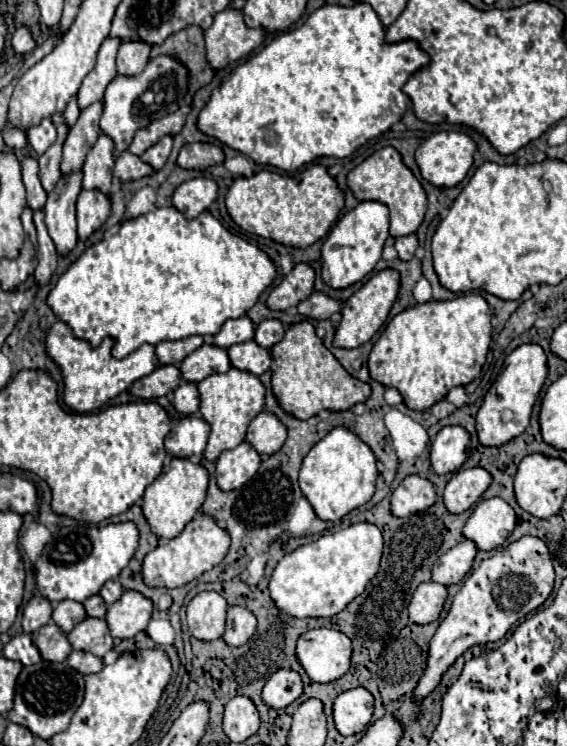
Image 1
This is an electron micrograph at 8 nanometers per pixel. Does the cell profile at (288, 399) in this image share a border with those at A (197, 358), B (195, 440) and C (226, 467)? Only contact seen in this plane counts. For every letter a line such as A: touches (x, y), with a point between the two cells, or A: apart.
A: apart
B: apart
C: apart

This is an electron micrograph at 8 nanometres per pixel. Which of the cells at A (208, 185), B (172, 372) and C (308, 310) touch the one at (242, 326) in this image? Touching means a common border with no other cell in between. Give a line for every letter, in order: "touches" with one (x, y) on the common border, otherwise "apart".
A: apart
B: apart
C: apart

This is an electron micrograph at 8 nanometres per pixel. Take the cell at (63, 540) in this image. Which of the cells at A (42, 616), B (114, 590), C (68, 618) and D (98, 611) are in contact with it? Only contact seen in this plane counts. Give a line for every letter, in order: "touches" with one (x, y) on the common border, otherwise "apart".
A: touches (44, 596)
B: touches (106, 581)
C: touches (69, 599)
D: touches (91, 596)

